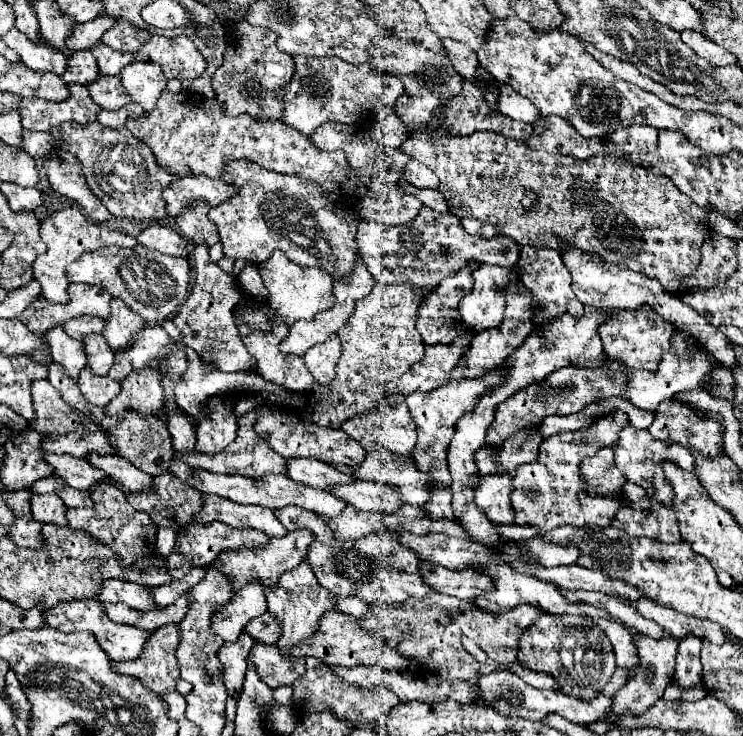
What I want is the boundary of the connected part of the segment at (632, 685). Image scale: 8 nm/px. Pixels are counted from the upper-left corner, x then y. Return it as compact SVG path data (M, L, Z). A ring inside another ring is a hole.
M644 634L634 636L634 646L636 646L636 652L638 652L638 668L634 668L634 672L630 672L630 678L624 684L624 688L616 692L614 708L610 712L612 718L620 716L626 710L632 710L634 714L642 714L644 710L648 710L650 706L654 706L662 698L664 688L674 678L678 644L680 644L680 640L674 638L674 636L668 636L668 638L646 638ZM646 668L650 668L650 672L646 672Z

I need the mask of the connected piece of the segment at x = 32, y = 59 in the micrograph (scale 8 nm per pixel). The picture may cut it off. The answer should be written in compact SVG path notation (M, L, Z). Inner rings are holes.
M16 28L8 30L2 40L20 54L22 62L32 68L34 72L54 72L54 74L64 74L68 60L66 56L50 46L38 46L28 42L28 38L24 34L20 34Z

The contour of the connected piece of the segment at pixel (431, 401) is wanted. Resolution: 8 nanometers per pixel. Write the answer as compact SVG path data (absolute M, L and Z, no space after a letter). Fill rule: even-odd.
M506 362L498 364L498 368L494 368L494 372L486 372L486 376L478 376L472 380L452 380L432 392L412 392L410 396L406 396L406 404L410 408L412 420L416 424L416 432L418 432L418 442L412 450L412 458L416 462L416 466L424 472L428 472L434 478L434 494L430 498L428 504L424 504L424 510L432 516L432 518L454 518L452 514L452 494L450 494L450 472L446 468L446 448L450 446L450 440L454 436L454 426L456 422L466 414L474 410L474 404L478 404L482 392L486 392L486 388L494 388L494 384L502 384L502 368L506 368Z

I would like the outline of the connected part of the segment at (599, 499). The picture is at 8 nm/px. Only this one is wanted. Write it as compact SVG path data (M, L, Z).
M614 410L602 418L598 418L590 428L588 428L588 438L582 440L582 432L560 432L550 438L546 438L540 446L540 454L534 462L522 464L512 482L514 482L514 492L510 494L512 498L512 508L516 512L516 522L518 524L534 524L540 526L544 532L572 524L572 526L610 526L618 508L622 508L618 496L608 494L608 496L590 496L586 492L586 480L580 476L580 464L586 457L592 457L604 446L614 446L618 442L620 430L628 424L628 416L622 410Z

